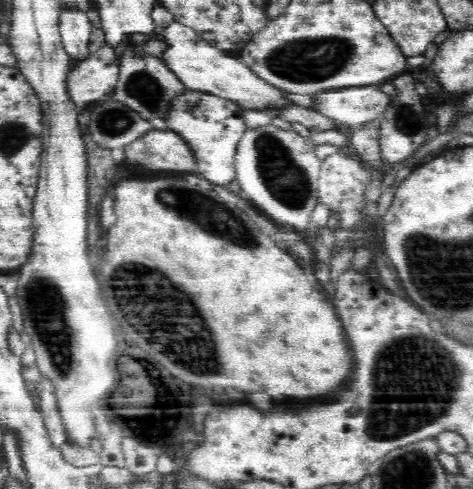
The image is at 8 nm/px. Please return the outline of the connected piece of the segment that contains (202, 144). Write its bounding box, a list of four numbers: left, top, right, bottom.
[164,89,247,186]

